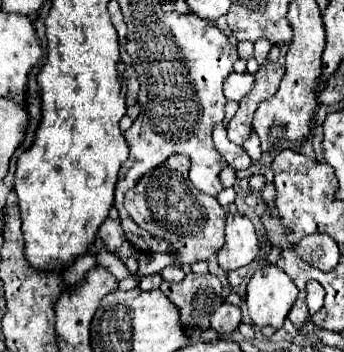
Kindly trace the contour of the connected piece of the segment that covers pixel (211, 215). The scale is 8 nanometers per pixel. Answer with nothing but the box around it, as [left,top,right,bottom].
[125,153,227,265]

